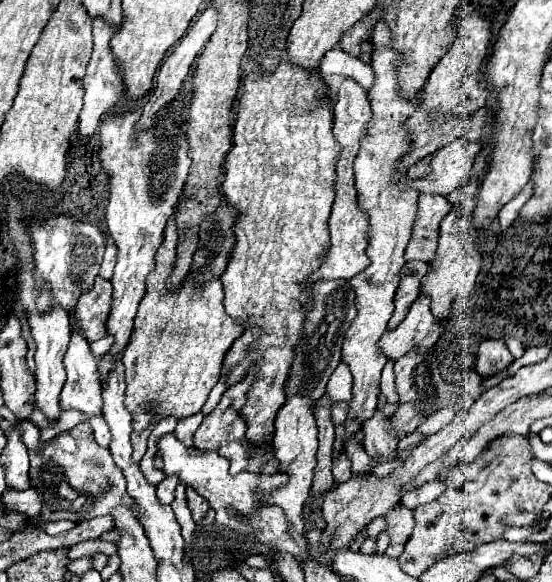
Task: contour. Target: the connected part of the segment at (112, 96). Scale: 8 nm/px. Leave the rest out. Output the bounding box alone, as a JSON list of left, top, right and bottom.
[78,18,122,138]

